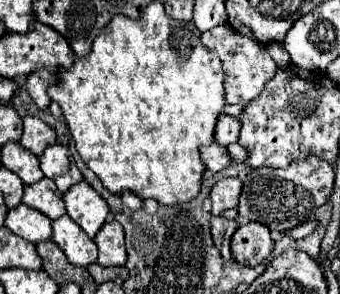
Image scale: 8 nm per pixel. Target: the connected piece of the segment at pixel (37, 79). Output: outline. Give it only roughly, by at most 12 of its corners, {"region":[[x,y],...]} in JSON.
{"region":[[36,69],[26,77],[26,91],[40,109],[48,109],[48,85],[54,73]]}

